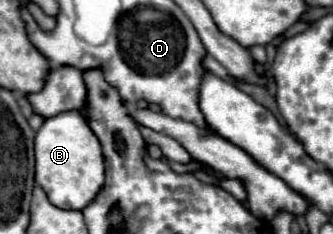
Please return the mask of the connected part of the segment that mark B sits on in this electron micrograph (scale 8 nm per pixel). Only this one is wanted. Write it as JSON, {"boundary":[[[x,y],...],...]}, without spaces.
{"boundary":[[[66,111],[42,123],[34,139],[34,159],[36,183],[46,191],[50,203],[56,207],[80,211],[90,203],[90,199],[94,199],[98,187],[104,183],[102,147],[98,147],[98,139],[94,139],[94,133],[78,111]]]}

